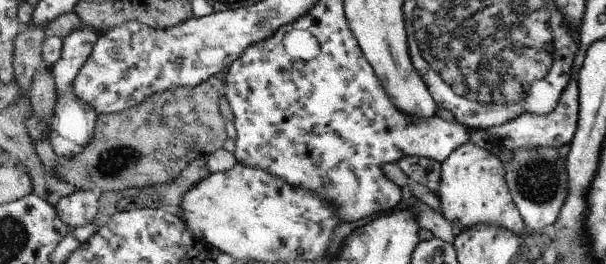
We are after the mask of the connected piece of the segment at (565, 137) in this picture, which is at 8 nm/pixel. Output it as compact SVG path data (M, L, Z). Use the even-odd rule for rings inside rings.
M571 81L567 85L566 91L562 95L559 104L556 105L554 112L539 116L536 114L525 113L515 120L509 121L507 124L502 124L494 128L488 128L485 133L491 137L492 141L500 144L513 152L517 150L536 151L542 148L556 148L557 150L570 144L575 137L575 132L578 131L579 119L579 85Z

